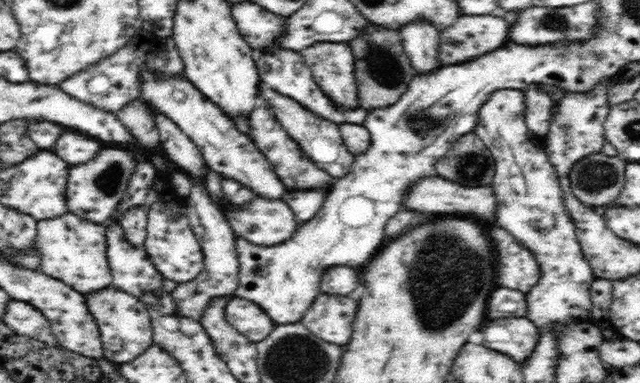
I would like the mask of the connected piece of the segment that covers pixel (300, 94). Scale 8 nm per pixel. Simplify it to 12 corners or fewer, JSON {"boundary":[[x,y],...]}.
{"boundary":[[257,55],[262,83],[336,124],[361,125],[368,110],[337,107],[303,56]]}

